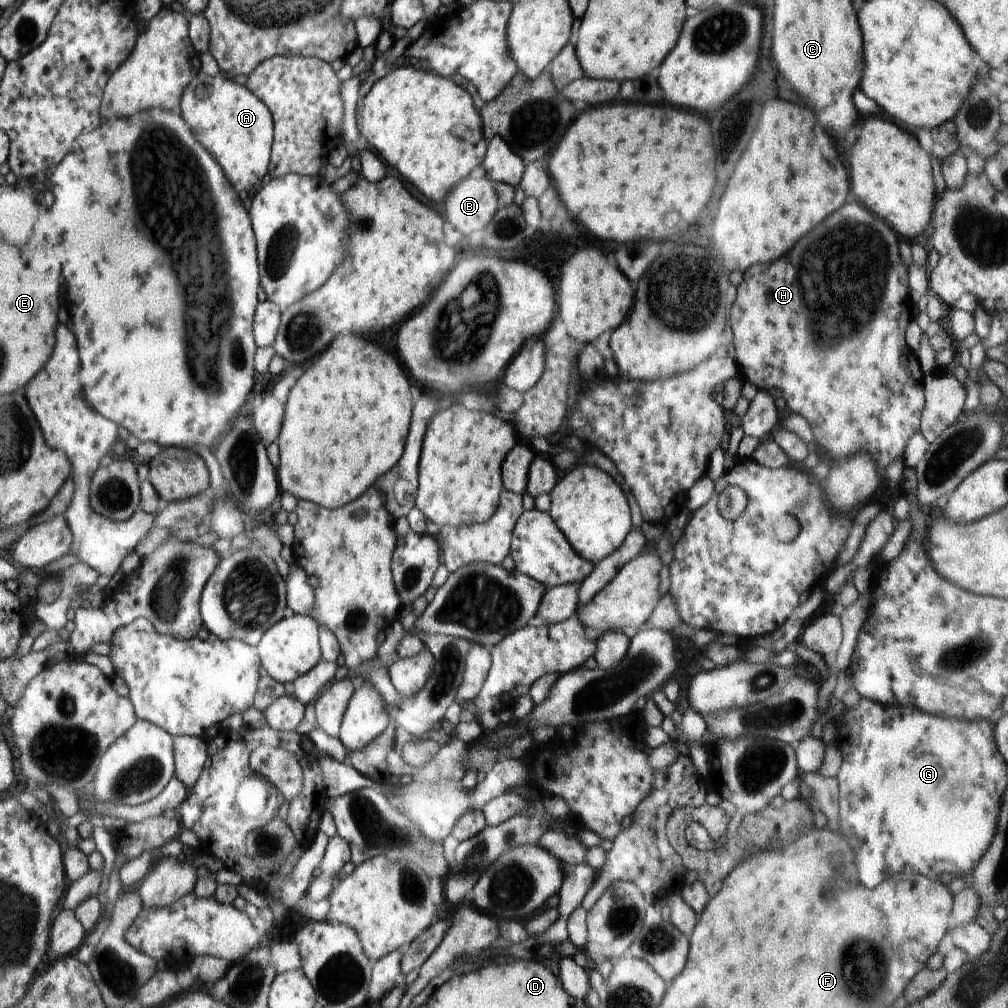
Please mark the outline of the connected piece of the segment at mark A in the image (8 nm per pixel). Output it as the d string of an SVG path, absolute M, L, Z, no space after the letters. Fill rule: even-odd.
M202 72L193 78L186 89L186 98L181 98L182 118L186 118L186 122L190 122L190 130L198 134L198 142L202 142L202 146L206 146L205 149L220 162L232 185L246 194L268 173L274 140L274 121L268 107L257 95L244 86L238 86L236 81L228 80L228 76L224 80L222 77L222 74L211 77Z

